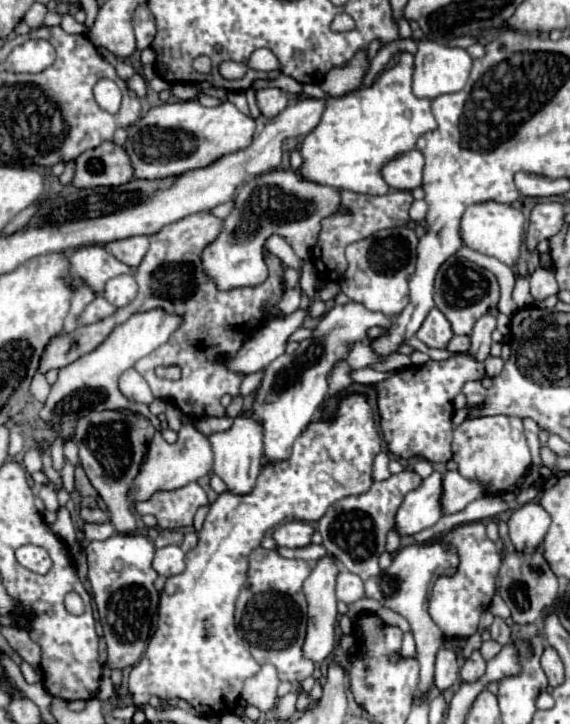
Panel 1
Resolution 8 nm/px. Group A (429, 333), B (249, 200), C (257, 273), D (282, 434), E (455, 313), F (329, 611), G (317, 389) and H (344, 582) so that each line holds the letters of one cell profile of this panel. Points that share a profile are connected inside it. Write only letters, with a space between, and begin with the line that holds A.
A
B C
D G
E
F
H

